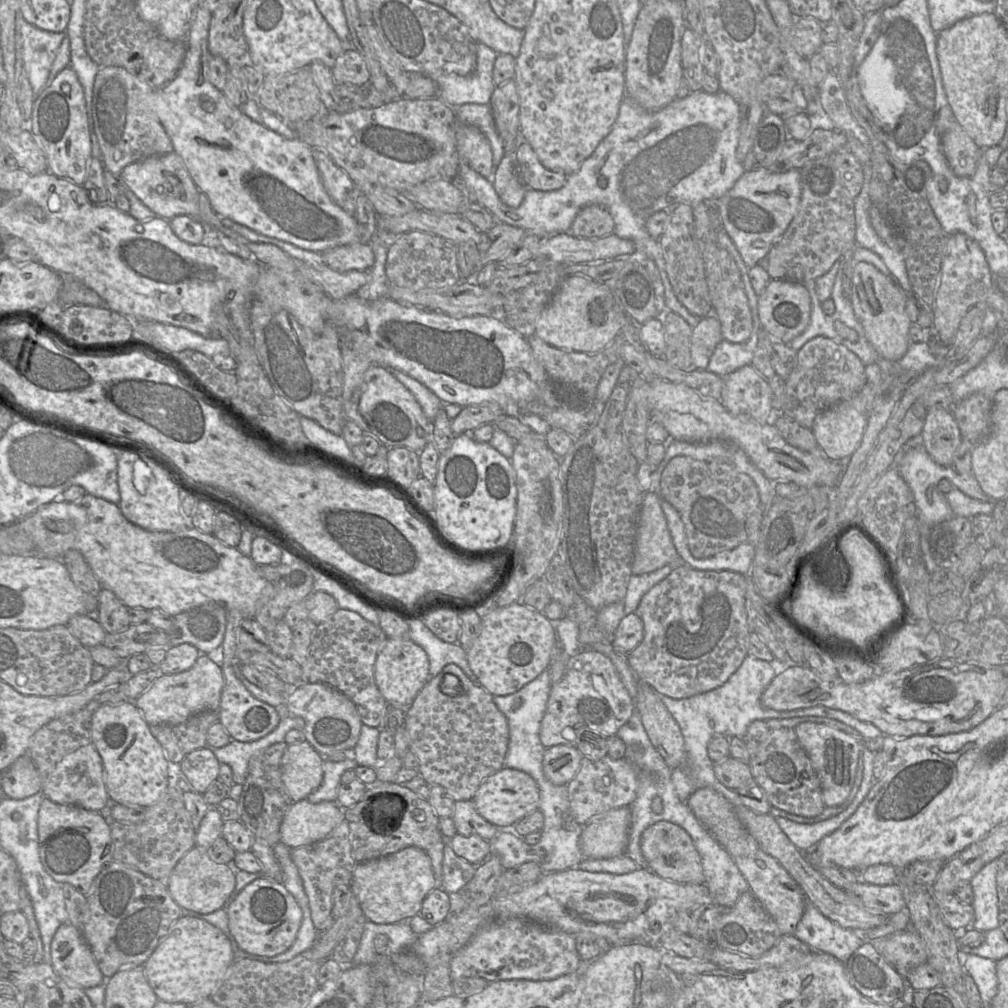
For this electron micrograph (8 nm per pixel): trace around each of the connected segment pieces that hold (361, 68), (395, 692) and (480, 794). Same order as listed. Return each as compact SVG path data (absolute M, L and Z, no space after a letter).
M351 46L337 58L331 72L336 84L363 87L369 83L370 73L361 55Z
M386 637L374 664L374 678L387 703L407 708L430 678L428 656L410 638Z
M503 767L486 778L478 788L473 801L478 813L497 828L515 825L519 820L539 810L539 788L527 773Z

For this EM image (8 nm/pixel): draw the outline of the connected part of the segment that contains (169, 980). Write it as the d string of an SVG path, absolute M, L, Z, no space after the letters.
M182 915L154 949L143 969L159 1000L190 1006L202 999L211 998L233 962L234 953L230 941L219 928L200 918Z

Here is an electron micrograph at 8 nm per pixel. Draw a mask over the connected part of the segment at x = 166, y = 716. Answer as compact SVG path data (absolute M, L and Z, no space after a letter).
M201 654L194 665L177 674L159 674L153 684L135 701L149 725L179 725L203 711L218 711L224 676L219 665Z

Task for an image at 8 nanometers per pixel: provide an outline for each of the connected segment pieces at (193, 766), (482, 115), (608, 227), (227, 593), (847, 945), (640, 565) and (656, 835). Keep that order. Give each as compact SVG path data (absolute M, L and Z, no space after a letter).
M208 746L196 749L185 756L174 774L185 778L192 788L204 794L218 780L220 763Z
M467 103L455 108L456 121L461 124L477 127L488 139L492 154L495 173L497 166L503 158L505 151L493 118L490 105Z
M592 204L580 210L568 233L580 238L600 238L613 233L614 227L608 208Z
M87 493L81 499L73 502L63 501L46 504L18 522L20 522L20 527L32 536L35 545L38 547L38 555L40 556L62 559L63 555L68 550L75 549L80 551L100 582L102 588L111 590L128 608L144 608L148 611L151 609L159 609L171 616L175 616L209 602L215 602L222 604L227 611L238 609L246 615L246 618L254 618L259 602L265 602L274 596L273 583L267 581L260 575L258 566L251 560L251 558L243 555L237 548L225 545L212 534L202 533L192 526L187 526L184 529L173 532L147 531L130 523L122 515L118 505Z
M809 902L793 935L813 951L829 954L842 963L865 942L864 935L839 926Z
M647 491L638 515L632 574L650 573L667 564L674 569L685 563L673 544L658 496Z
M667 821L649 826L641 836L641 852L648 869L677 884L705 884L703 865L691 836L682 827Z

